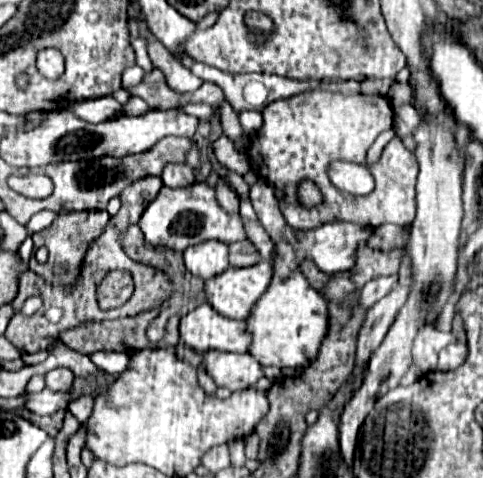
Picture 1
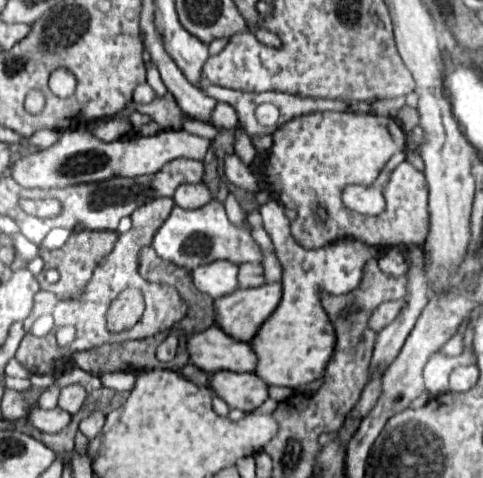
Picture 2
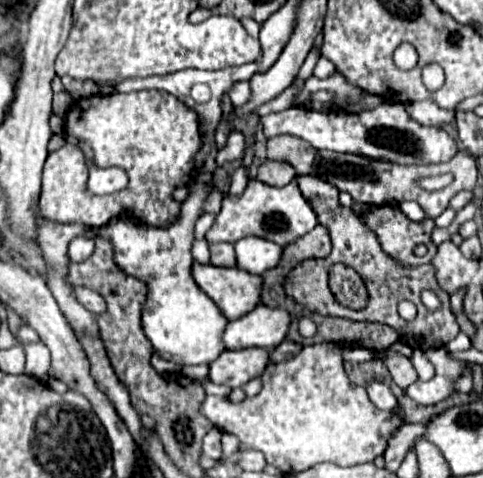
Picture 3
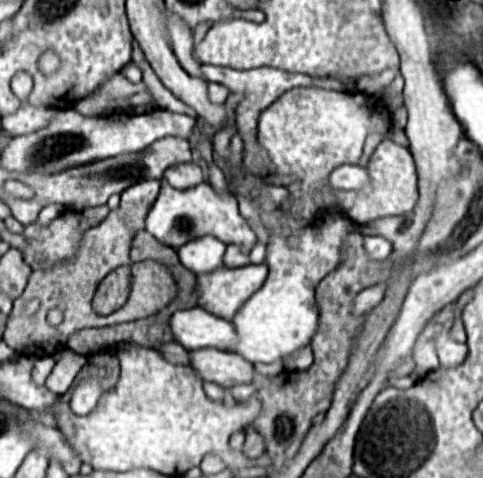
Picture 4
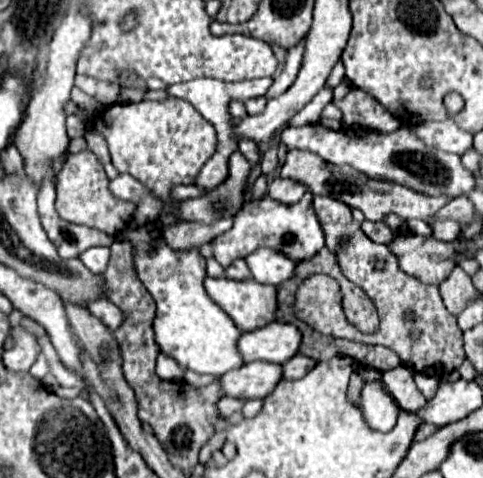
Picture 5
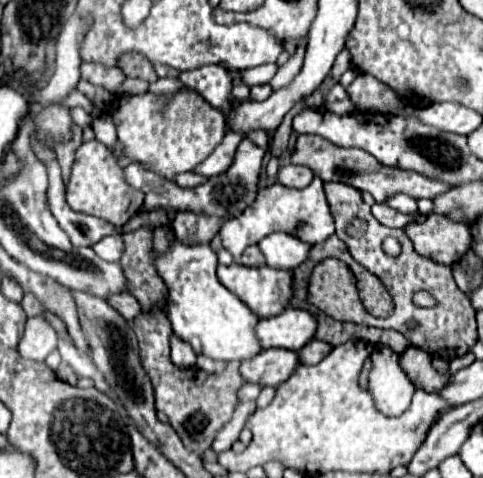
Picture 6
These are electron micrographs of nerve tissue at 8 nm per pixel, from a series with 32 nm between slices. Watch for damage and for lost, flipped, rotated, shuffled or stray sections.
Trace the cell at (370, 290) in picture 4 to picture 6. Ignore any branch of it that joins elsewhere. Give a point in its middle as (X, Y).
(126, 306)

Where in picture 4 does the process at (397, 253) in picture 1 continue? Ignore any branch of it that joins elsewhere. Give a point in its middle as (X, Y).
(289, 402)

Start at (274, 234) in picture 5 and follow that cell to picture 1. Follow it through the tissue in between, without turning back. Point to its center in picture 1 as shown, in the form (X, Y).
(179, 218)

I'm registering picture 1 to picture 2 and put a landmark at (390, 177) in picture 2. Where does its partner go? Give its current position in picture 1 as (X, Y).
(378, 155)

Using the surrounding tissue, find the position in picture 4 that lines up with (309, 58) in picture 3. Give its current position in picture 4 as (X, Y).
(145, 61)

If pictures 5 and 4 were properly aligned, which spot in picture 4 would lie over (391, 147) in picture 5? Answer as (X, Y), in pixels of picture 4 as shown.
(82, 130)

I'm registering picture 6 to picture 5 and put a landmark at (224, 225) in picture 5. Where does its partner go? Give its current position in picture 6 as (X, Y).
(235, 212)

